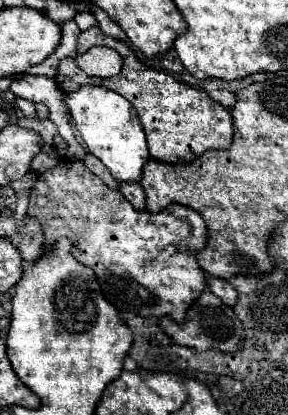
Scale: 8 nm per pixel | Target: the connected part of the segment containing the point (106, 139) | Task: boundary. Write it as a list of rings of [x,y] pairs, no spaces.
[[[80,87],[74,93],[64,93],[64,101],[72,109],[72,123],[78,129],[88,153],[98,157],[112,177],[122,183],[138,183],[142,167],[148,161],[148,147],[144,129],[134,107],[118,93],[106,87]]]

